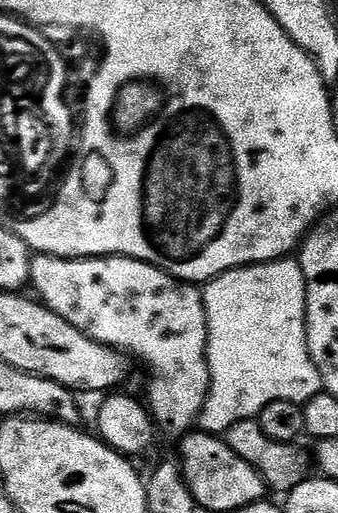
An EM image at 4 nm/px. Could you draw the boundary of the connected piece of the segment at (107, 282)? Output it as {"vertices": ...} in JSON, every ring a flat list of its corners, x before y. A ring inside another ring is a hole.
{"vertices":[[37,255,32,261,31,287,36,287,35,295,46,305,58,318,66,318,66,322,73,324,78,330,82,330,90,338,102,342,106,346,116,349,117,352,127,354,134,358,137,356,146,367,152,371,152,381,148,384,148,400,146,407,152,413,153,421,164,432,169,432,175,438,183,437,193,431,194,425,200,419,200,412,204,408,204,403,208,397,208,392,212,388,212,379,208,369,208,323,206,322,206,310,204,309,204,294,197,285,185,282,171,276,170,273,156,268,153,264,148,264,145,260,136,260,133,256,83,256,80,260,67,260,61,256]]}

